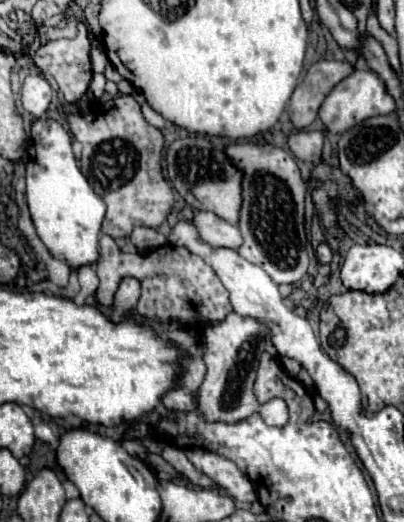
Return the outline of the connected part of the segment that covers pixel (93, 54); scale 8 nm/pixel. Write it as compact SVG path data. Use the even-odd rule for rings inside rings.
M92 48L90 51L90 61L94 73L104 73L108 66L108 58L102 48Z

